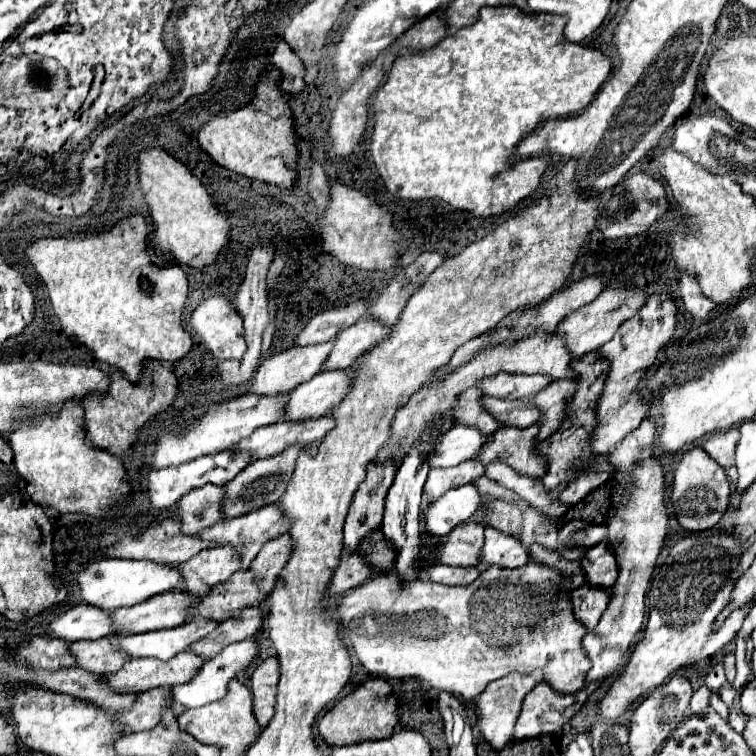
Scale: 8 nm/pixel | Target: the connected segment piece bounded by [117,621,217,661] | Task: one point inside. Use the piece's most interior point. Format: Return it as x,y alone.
164,644

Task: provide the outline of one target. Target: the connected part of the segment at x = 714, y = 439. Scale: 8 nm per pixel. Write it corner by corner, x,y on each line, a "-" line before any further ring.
731,427
731,429
725,429
725,431
719,431
719,433
711,435
703,443
703,449
721,467
727,467
727,465
733,465
735,463
733,451
735,451
737,441
739,441
739,429
737,427

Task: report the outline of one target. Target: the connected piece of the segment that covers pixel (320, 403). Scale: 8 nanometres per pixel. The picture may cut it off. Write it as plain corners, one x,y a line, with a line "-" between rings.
347,369
321,371
313,379
301,383
287,393
283,417
287,421
303,423
307,419
321,417
331,405
339,403
339,397
347,391

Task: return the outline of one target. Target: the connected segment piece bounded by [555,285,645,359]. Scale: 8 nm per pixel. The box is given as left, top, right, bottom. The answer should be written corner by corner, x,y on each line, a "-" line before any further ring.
623,285
607,287
593,303
577,309
575,313
569,313
569,315
557,325
555,335
565,337
565,347
569,349
569,353
573,355
573,359
579,359
579,357
583,357
585,353
595,351
595,349
599,349
601,345
605,345
607,341
611,341
611,337
617,333
619,325
621,325
623,321
627,321
639,307
643,307
643,301
645,301
645,295
639,293
639,291
625,289

